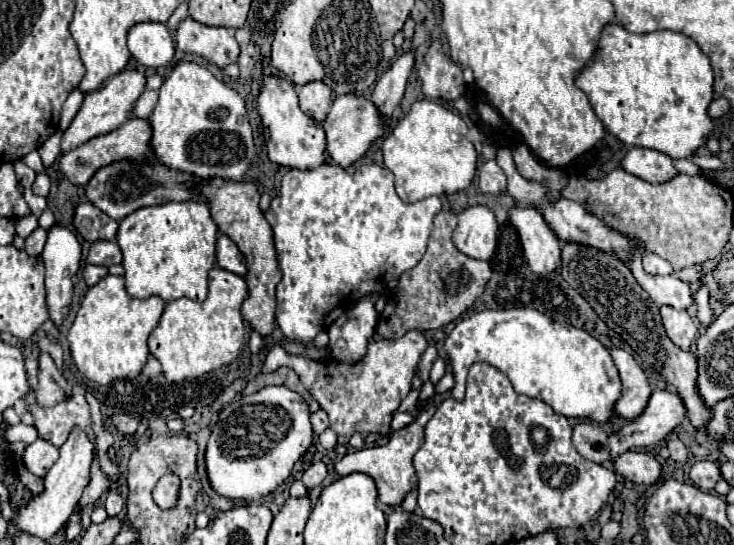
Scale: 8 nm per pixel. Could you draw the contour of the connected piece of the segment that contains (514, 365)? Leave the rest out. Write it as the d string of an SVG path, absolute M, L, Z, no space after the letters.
M533 308L483 310L463 318L449 334L445 350L453 362L455 388L451 394L455 400L463 400L465 396L467 370L473 362L489 362L507 374L519 394L539 398L567 418L609 422L621 398L621 378L609 348L585 330L555 322Z

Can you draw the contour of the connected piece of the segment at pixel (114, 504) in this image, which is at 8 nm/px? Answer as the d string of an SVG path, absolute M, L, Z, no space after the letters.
M113 490L113 492L107 494L105 508L107 508L107 514L109 514L109 516L117 516L117 514L123 510L123 498L119 496L117 490Z

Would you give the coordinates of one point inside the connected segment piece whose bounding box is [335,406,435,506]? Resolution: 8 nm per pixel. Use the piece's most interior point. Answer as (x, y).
(391, 465)

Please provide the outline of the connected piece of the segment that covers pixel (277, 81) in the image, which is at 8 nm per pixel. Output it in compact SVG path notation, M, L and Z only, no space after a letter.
M267 76L263 80L257 104L259 104L263 126L269 130L267 150L269 150L271 162L277 162L289 168L301 168L301 170L309 170L325 164L325 150L327 150L325 130L319 122L315 122L305 112L301 112L297 102L297 92L291 82L275 76Z

